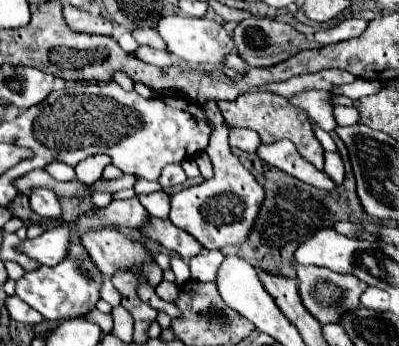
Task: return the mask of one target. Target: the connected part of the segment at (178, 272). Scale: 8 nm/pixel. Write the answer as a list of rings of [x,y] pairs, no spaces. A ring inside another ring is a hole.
[[[173,256],[171,258],[171,270],[175,272],[175,284],[177,286],[183,286],[191,276],[189,276],[189,264],[183,260],[183,258],[179,258],[179,256]]]

